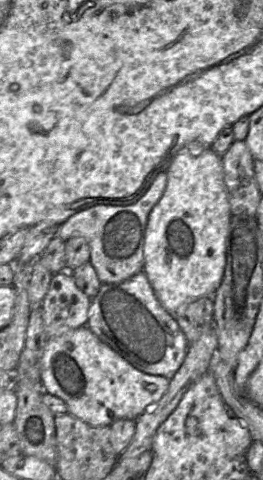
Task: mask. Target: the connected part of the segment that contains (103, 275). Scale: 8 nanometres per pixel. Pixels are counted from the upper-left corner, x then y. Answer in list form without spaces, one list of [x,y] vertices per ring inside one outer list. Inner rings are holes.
[[[159,172],[147,191],[129,205],[98,204],[79,211],[62,223],[56,237],[68,240],[83,237],[90,246],[90,263],[101,283],[120,283],[143,270],[144,239],[149,214],[162,197],[167,184],[167,173]]]

